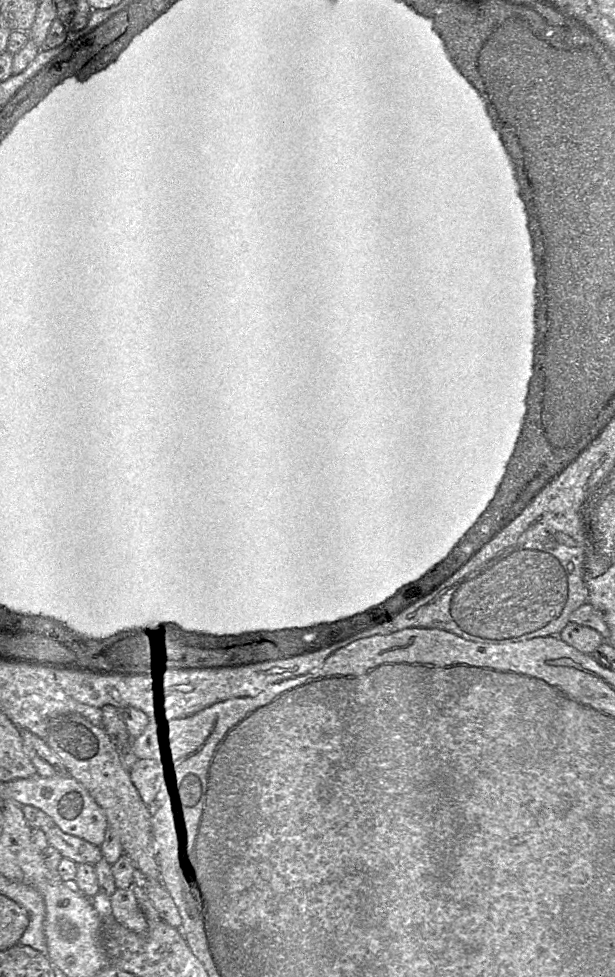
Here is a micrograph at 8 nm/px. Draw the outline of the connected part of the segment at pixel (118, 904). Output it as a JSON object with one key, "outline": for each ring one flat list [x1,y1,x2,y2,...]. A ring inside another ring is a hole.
{"outline":[[134,886,119,888,109,896,110,917,124,927,142,932,147,929,147,918,139,907]]}

